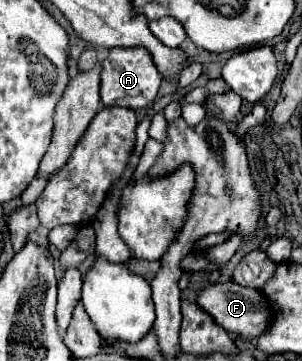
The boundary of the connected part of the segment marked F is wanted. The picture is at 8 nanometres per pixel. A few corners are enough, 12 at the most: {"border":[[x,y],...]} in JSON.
{"border":[[207,285],[197,305],[219,327],[259,337],[271,321],[261,291]]}

